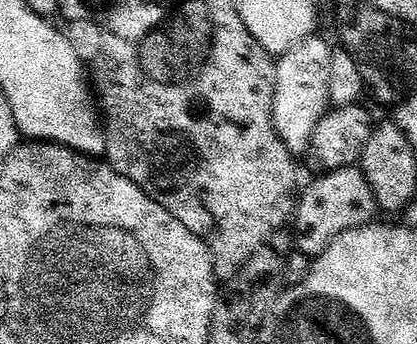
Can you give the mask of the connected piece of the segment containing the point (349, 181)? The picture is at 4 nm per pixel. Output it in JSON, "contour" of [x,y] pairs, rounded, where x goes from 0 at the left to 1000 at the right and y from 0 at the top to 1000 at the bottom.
{"contour":[[[868,488],[811,491],[758,512],[753,523],[736,552],[724,552],[703,622],[715,733],[748,753],[767,747],[794,715],[799,695],[808,695],[808,683],[892,651],[902,640],[899,619],[911,616],[894,544],[885,544]]]}

